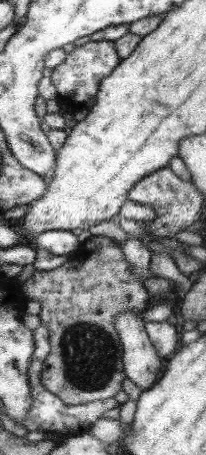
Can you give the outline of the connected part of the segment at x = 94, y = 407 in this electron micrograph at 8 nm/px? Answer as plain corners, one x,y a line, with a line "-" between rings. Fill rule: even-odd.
43,323
35,329
37,347
35,347
34,358
31,359
29,376
31,396
34,397
34,402
31,403
31,410
27,411
27,417
23,419
23,426
31,432
45,431
46,433
51,432
57,436
66,437
87,433
89,428
93,427
96,422
104,420
107,411
120,407
121,404
115,397
111,397
107,400
91,401
87,404
67,405
60,397
55,396
55,393
49,392
42,383
42,368
50,351
49,336
51,336
51,331

